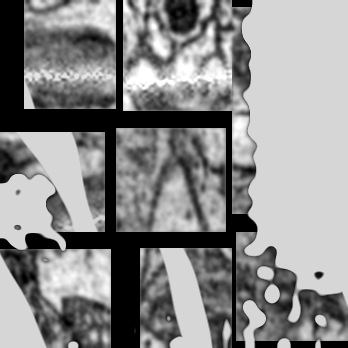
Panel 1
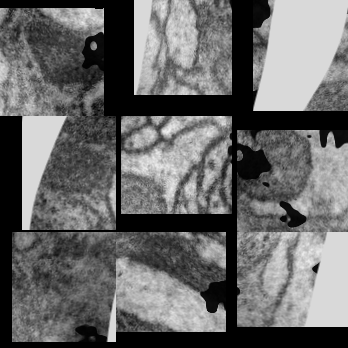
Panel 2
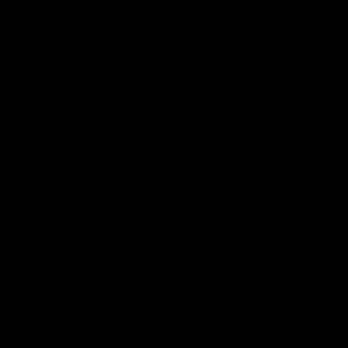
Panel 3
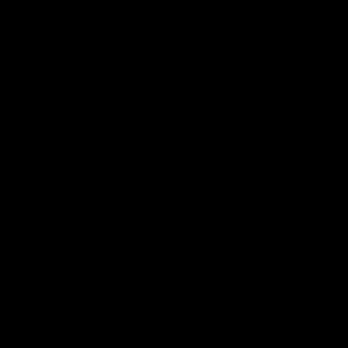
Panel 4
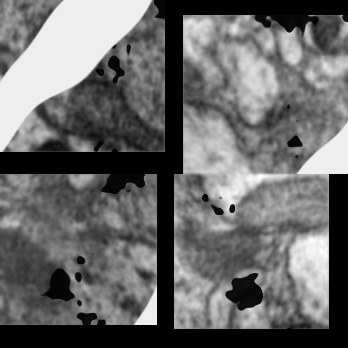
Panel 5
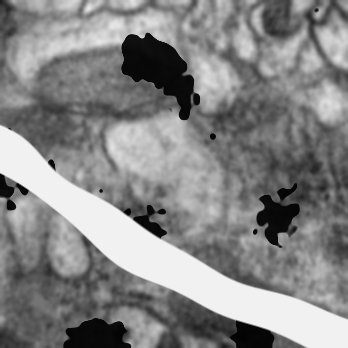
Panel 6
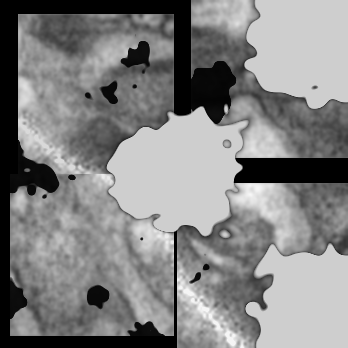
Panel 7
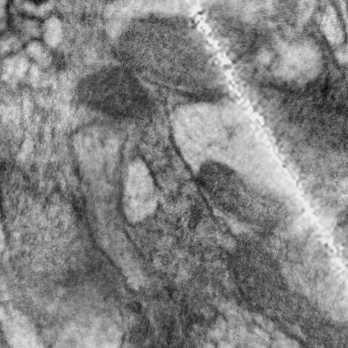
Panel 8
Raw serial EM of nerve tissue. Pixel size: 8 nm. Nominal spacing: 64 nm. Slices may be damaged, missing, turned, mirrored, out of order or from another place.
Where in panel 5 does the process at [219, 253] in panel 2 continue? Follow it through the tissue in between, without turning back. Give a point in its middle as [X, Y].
[258, 89]

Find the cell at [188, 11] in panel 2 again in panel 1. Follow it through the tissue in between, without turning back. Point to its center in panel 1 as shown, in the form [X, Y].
[213, 142]

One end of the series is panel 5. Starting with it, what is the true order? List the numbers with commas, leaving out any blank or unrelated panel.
5, 6, 8, 7, 1, 2

